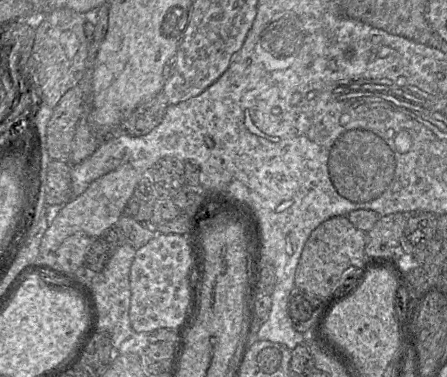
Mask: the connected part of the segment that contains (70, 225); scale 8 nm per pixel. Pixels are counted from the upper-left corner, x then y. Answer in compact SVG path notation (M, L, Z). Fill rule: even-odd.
M121 165L94 180L82 194L71 198L59 209L51 209L52 216L41 240L40 254L55 252L67 237L75 233L84 233L91 238L102 237L109 227L117 225L140 176L141 173L131 165Z

